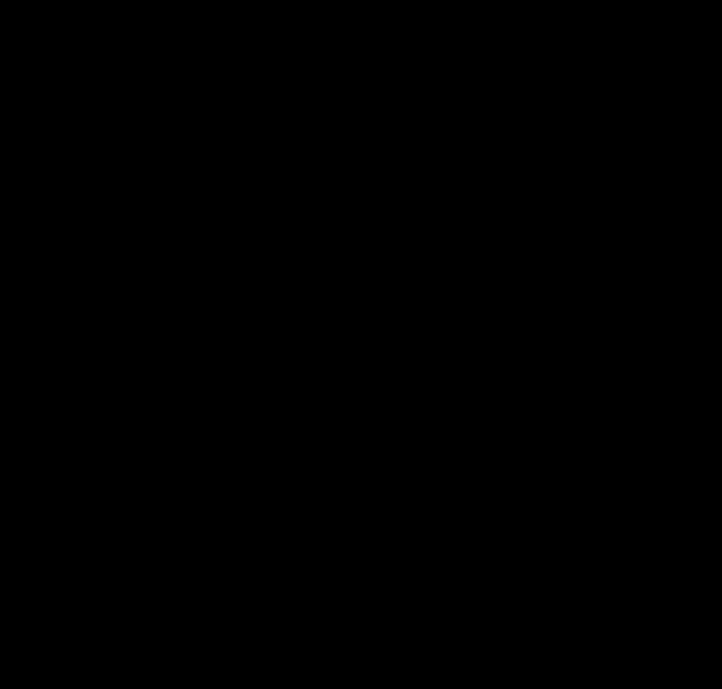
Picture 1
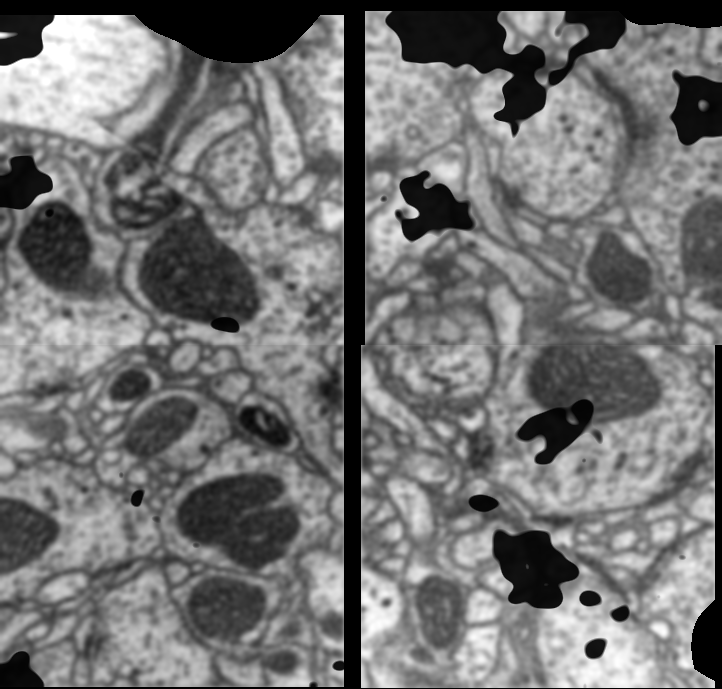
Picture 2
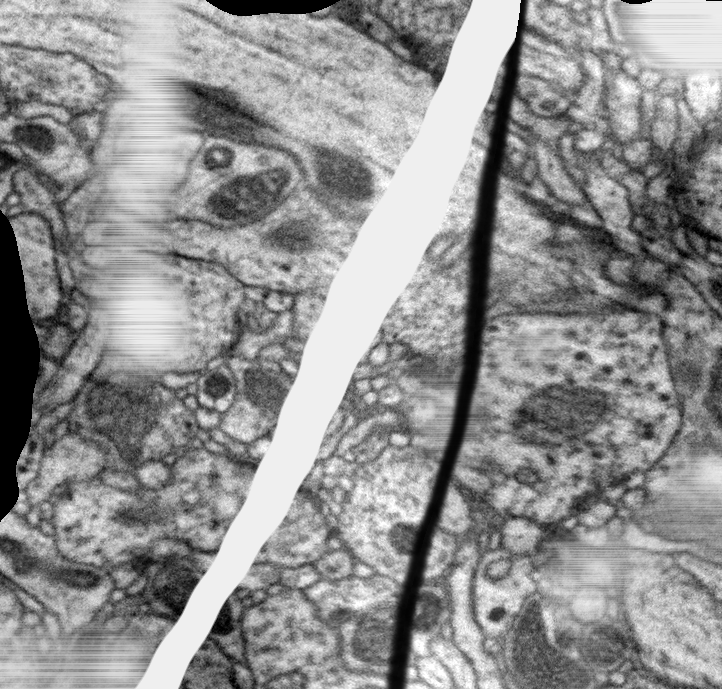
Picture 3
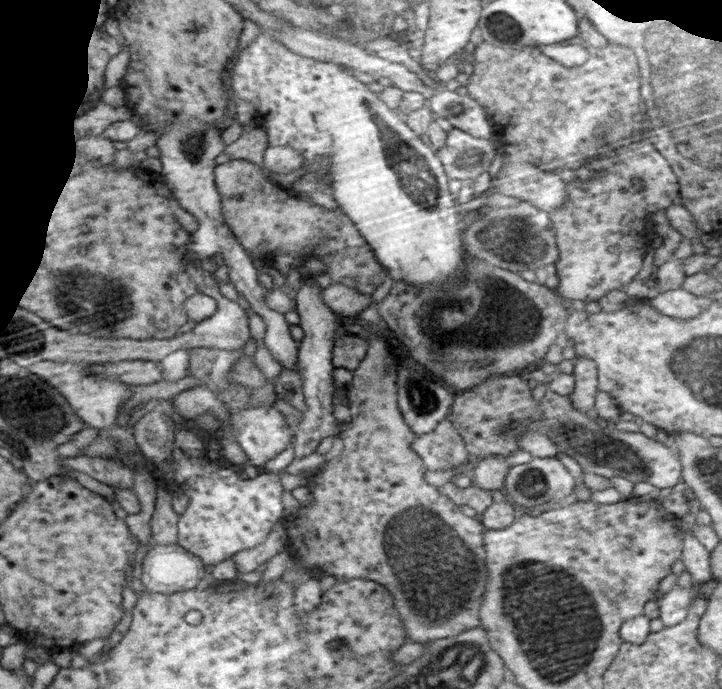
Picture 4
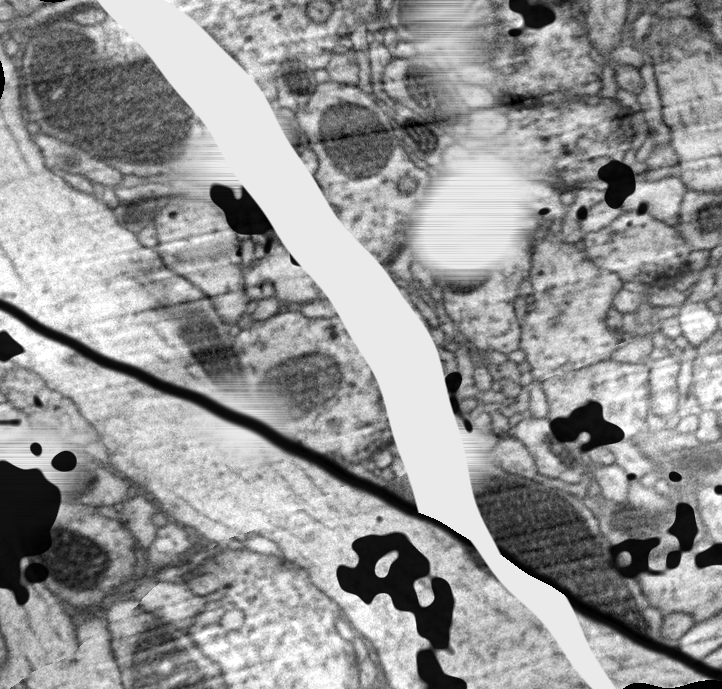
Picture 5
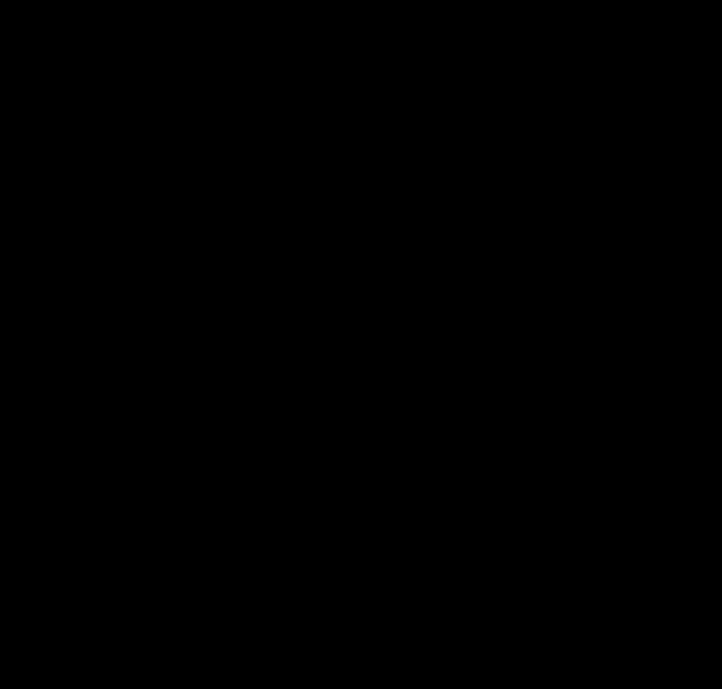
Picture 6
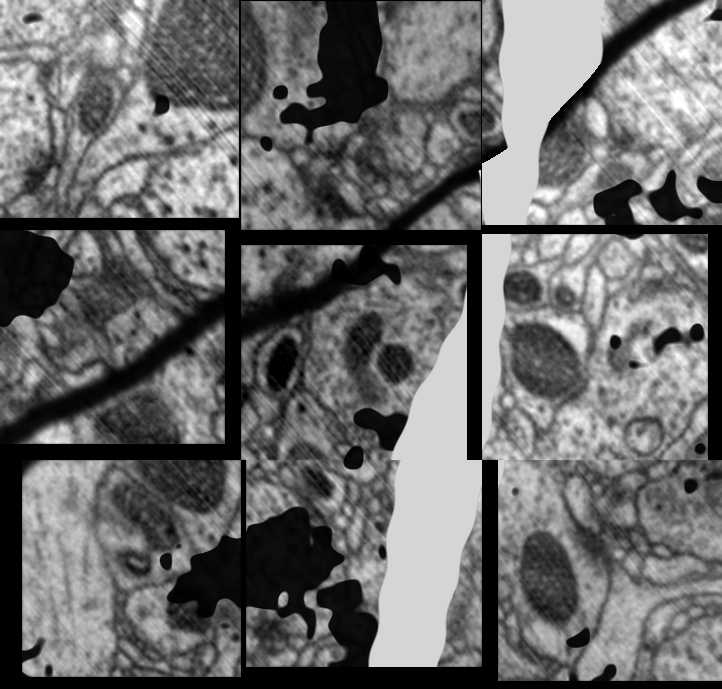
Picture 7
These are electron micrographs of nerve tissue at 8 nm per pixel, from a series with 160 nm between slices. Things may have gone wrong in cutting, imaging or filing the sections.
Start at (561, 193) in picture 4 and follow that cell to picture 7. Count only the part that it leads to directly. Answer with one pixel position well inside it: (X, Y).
(594, 302)

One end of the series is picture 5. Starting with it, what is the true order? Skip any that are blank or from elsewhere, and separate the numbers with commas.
5, 3, 7, 2, 4

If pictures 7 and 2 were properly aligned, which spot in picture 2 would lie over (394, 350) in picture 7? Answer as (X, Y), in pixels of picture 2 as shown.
(248, 532)

